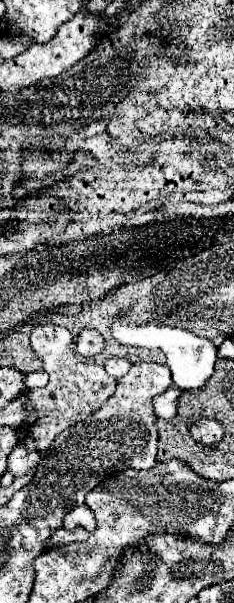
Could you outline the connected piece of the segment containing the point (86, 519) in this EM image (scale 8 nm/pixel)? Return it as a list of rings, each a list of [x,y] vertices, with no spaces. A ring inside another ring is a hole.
[[[80,505],[80,507],[74,507],[66,517],[64,517],[64,527],[66,529],[74,529],[74,527],[84,527],[88,531],[94,531],[96,527],[96,521],[94,521],[94,515],[90,511],[88,505]]]

